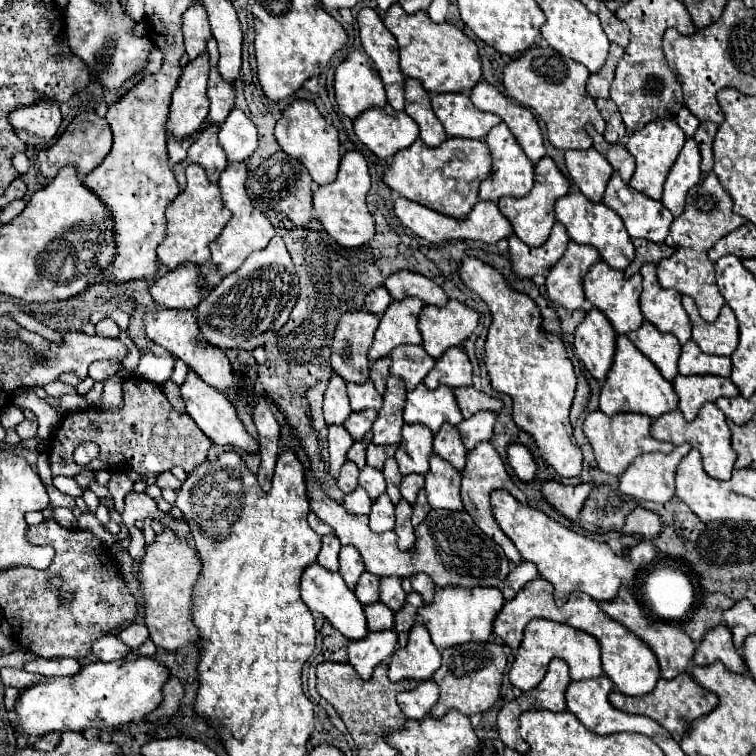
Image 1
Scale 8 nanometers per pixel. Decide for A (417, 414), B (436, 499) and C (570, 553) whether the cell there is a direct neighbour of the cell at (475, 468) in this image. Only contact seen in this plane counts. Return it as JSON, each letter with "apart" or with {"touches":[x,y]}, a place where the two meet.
{"A":"apart","B":{"touches":[460,491]},"C":{"touches":[497,522]}}

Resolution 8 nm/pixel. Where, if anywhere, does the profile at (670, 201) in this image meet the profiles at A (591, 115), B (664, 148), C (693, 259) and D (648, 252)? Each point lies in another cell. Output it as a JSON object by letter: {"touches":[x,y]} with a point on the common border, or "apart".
{"A":"apart","B":{"touches":[671,168]},"C":{"touches":[687,194]},"D":"apart"}

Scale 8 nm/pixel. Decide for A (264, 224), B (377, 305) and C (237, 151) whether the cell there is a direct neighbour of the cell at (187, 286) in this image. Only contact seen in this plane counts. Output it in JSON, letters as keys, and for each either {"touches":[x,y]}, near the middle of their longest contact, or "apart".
{"A":{"touches":[203,279]},"B":"apart","C":"apart"}

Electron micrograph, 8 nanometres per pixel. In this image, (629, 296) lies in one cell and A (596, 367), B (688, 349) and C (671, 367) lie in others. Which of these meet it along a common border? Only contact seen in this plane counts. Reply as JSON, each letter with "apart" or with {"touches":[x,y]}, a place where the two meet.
{"A":{"touches":[607,319]},"B":"apart","C":{"touches":[636,329]}}

